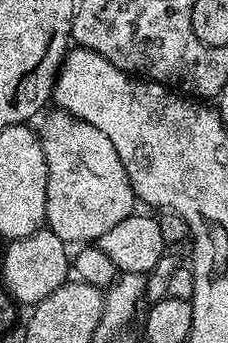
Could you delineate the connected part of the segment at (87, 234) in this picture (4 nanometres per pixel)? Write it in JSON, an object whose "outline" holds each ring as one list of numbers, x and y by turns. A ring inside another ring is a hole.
{"outline":[[56,109,55,114,47,118,47,123,41,129,41,141,45,152,45,164,47,165,47,217,46,229,51,230,62,242,68,244,91,244,109,228,121,224,125,216,136,213,137,199,129,176,125,172,125,164,121,156,117,156,117,148,101,132,101,128,93,128,81,118,69,114,65,110]]}

